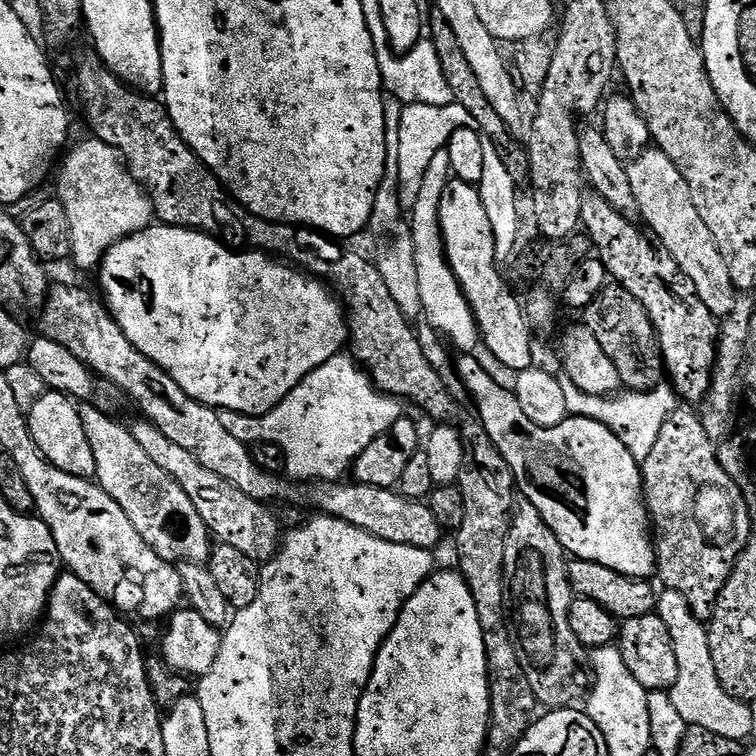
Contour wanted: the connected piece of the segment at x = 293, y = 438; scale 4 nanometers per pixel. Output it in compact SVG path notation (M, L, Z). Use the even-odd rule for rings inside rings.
M341 354L330 358L322 366L315 368L310 375L304 377L304 381L300 383L283 402L276 405L276 407L266 413L265 416L243 416L241 412L221 411L220 417L222 418L222 426L226 426L226 430L230 430L230 434L234 434L234 438L245 442L267 442L269 444L278 445L282 453L283 467L286 469L286 472L288 468L289 474L287 473L287 475L289 477L295 478L300 482L315 482L318 480L339 481L341 477L343 477L340 475L342 475L343 472L347 473L349 469L351 469L356 459L362 454L362 450L366 450L366 446L370 446L370 442L374 442L382 433L391 430L391 428L396 425L396 421L401 419L402 416L400 408L402 408L401 401L397 400L395 396L384 395L384 393L373 384L371 376L352 359L351 355Z

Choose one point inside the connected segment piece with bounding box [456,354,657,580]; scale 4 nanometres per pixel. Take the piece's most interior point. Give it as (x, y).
(587, 486)

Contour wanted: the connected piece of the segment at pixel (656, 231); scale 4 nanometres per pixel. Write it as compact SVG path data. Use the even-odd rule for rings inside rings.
M652 146L637 160L631 161L627 165L627 169L630 178L630 190L636 199L636 212L639 219L646 225L646 228L646 223L648 223L649 229L647 228L647 231L655 237L663 251L664 248L668 251L665 253L670 259L678 262L678 266L686 274L686 278L690 278L690 282L694 282L694 290L698 294L698 298L706 306L706 310L710 310L710 314L717 318L728 317L736 305L738 289L730 278L730 270L726 270L726 258L722 258L722 254L714 242L714 234L710 234L706 222L702 222L702 214L698 214L698 206L694 206L694 198L690 198L690 186L686 186L678 166L674 166L674 162L670 162L670 158L665 152Z

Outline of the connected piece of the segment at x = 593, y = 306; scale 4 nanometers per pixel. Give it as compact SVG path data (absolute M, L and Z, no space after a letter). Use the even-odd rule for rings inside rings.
M605 286L582 312L582 323L598 340L606 358L614 364L625 389L645 393L659 386L665 379L664 359L654 326L638 298L619 286Z

